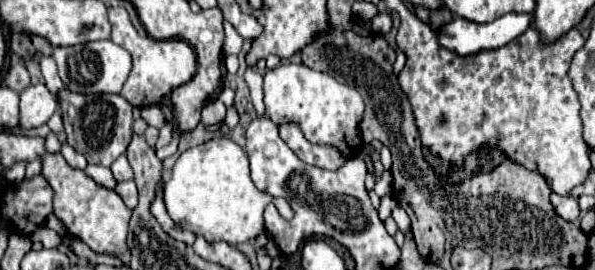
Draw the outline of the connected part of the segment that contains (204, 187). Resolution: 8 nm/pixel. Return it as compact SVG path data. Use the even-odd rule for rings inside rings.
M228 137L210 139L180 155L172 167L170 179L164 183L164 203L170 217L182 229L202 235L206 241L226 241L230 245L254 241L260 233L264 233L262 213L269 203L274 203L285 219L293 217L292 208L286 200L256 189L250 179L246 151Z

